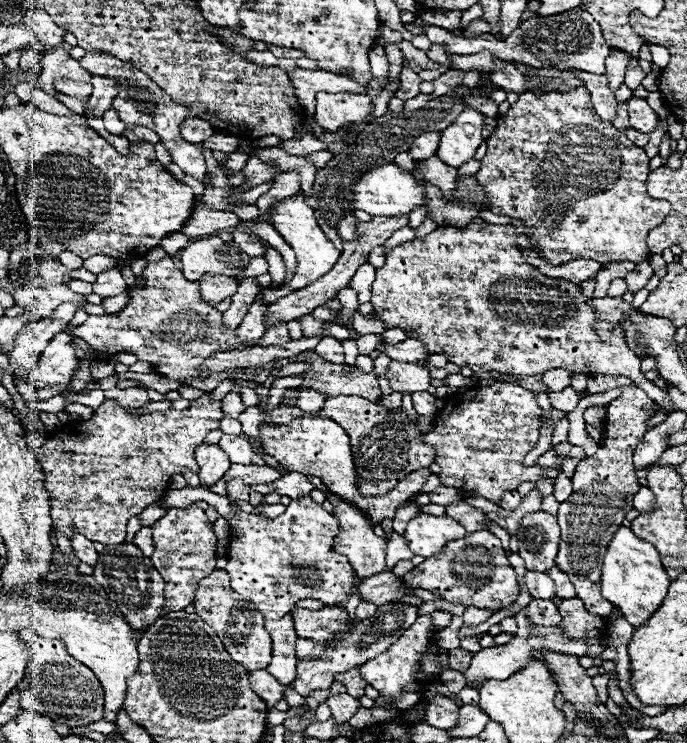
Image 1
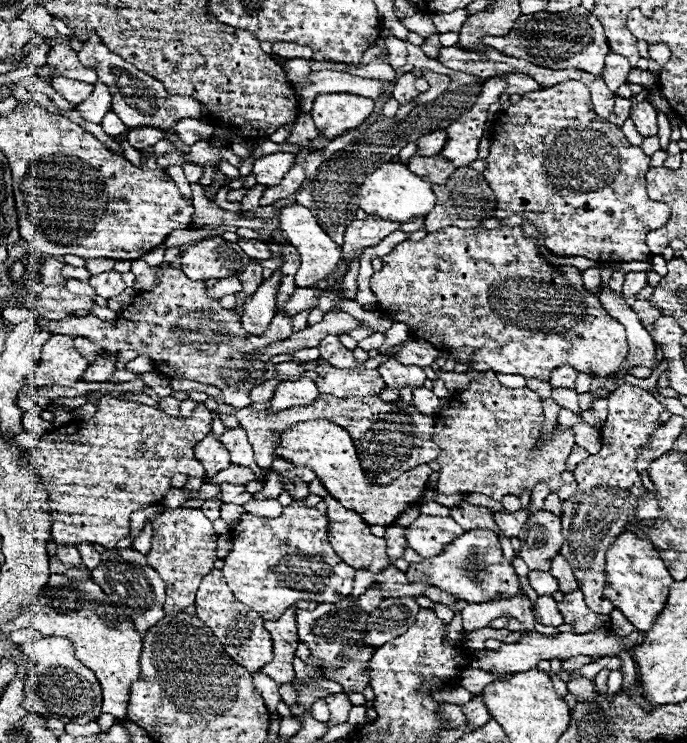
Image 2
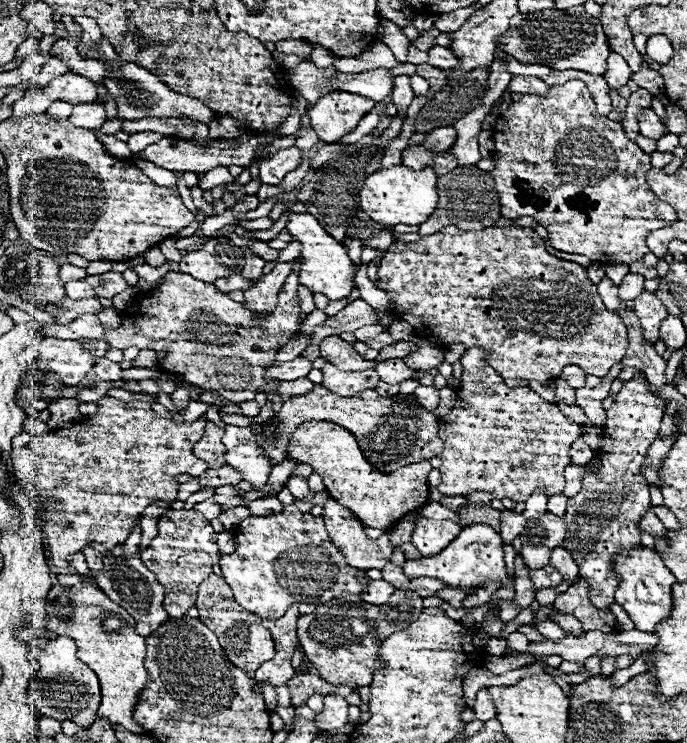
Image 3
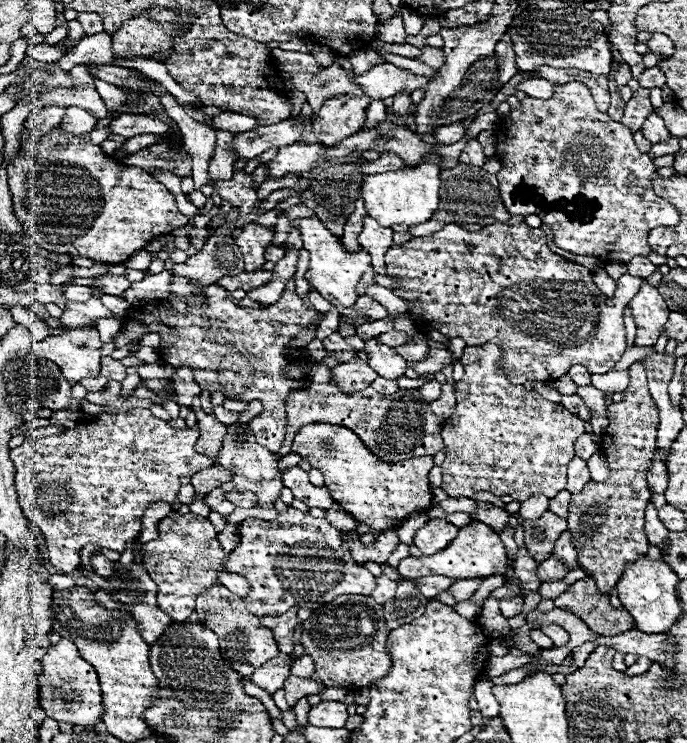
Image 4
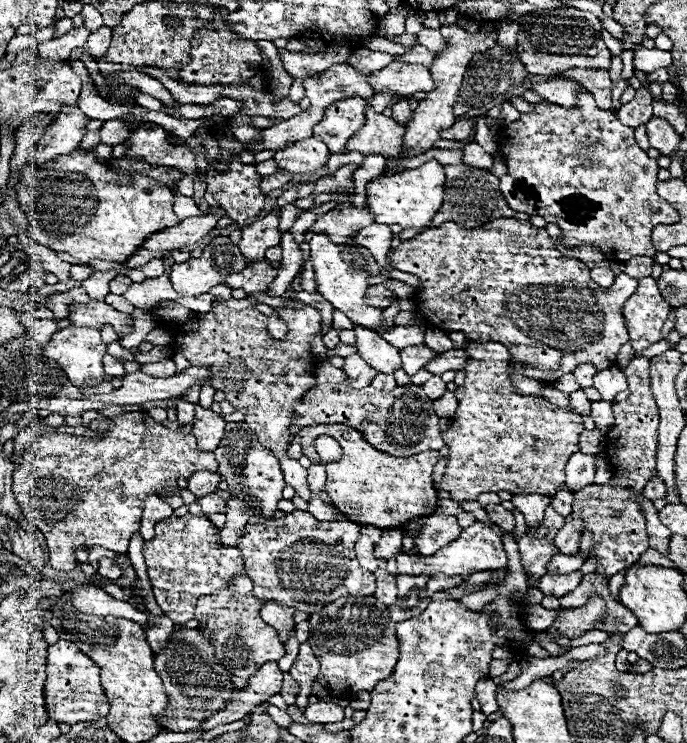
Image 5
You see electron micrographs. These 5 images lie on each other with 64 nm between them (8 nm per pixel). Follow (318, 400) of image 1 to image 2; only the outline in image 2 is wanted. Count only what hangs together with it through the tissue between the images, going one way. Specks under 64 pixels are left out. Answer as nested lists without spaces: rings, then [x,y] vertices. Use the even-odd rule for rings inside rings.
[[[302,378],[298,382],[284,382],[276,386],[268,412],[280,412],[292,406],[310,406],[318,400],[318,396],[320,392],[310,378]]]

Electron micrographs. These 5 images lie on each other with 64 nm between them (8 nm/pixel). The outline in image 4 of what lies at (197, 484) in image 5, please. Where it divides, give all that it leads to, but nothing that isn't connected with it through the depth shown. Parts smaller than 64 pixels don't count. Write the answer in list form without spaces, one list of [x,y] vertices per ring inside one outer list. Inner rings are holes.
[[[212,466],[212,468],[204,468],[198,474],[192,476],[192,486],[196,492],[208,494],[214,488],[226,484],[232,480],[232,474],[228,474],[228,470],[224,470],[222,466]]]

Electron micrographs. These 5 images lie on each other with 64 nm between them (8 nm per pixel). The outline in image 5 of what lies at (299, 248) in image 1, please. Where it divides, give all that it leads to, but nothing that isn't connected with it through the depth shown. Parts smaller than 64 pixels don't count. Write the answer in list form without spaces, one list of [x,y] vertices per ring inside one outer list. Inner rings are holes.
[[[312,228],[306,230],[304,240],[310,246],[312,252],[312,266],[316,274],[316,286],[318,292],[340,312],[344,312],[354,324],[366,326],[366,328],[376,328],[382,322],[382,312],[366,306],[364,304],[364,294],[368,290],[368,272],[378,274],[378,264],[372,258],[370,250],[364,246],[346,246],[346,244],[334,244],[330,242],[328,234],[324,232],[314,232]]]

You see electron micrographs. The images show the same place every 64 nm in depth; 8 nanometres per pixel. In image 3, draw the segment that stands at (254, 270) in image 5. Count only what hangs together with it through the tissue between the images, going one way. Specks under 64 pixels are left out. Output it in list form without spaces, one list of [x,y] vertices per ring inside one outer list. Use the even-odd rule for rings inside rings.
[[[234,274],[234,276],[228,276],[228,278],[218,278],[214,282],[214,286],[222,292],[222,294],[228,294],[228,292],[234,292],[234,290],[248,290],[252,286],[252,282],[244,280],[240,274]]]

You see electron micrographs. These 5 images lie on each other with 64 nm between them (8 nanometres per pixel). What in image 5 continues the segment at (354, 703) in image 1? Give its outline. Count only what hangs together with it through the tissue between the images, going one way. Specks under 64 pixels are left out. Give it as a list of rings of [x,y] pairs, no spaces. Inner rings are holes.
[[[318,702],[318,704],[308,704],[304,716],[312,724],[334,724],[344,720],[344,708],[334,702]]]

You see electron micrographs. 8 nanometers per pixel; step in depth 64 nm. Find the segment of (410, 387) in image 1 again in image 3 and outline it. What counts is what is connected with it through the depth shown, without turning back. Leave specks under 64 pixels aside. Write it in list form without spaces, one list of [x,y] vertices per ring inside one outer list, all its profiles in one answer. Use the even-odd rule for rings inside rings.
[[[392,358],[392,360],[386,360],[386,362],[378,362],[374,370],[380,374],[382,382],[386,382],[386,384],[400,384],[404,380],[414,380],[416,374],[418,374],[416,370],[408,368],[402,358],[396,358],[396,360]]]

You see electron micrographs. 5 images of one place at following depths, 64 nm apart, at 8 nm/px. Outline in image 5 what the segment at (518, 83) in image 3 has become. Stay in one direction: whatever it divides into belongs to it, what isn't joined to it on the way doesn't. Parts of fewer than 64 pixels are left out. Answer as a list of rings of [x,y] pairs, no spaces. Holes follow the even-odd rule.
[[[552,78],[552,80],[544,80],[544,82],[536,82],[530,86],[530,90],[534,90],[538,96],[542,96],[548,102],[560,104],[564,108],[572,108],[576,106],[576,90],[578,90],[578,82],[568,82],[568,80],[560,80],[560,78]]]

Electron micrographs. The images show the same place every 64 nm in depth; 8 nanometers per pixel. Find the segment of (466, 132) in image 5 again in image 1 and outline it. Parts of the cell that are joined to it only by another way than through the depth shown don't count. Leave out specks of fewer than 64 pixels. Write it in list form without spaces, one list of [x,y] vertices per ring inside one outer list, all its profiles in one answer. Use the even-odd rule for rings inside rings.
[[[438,132],[422,134],[410,146],[410,156],[414,160],[426,160],[426,158],[430,158],[430,156],[434,156],[434,152],[438,148],[438,142],[440,142],[440,134]]]

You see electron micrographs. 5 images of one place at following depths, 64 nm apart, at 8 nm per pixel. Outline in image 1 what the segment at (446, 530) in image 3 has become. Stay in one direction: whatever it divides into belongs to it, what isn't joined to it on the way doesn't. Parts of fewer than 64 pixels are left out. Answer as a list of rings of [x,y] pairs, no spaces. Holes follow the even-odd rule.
[[[422,512],[408,522],[406,534],[404,534],[412,552],[424,558],[434,556],[448,542],[464,536],[466,536],[466,530],[450,516],[430,516]]]

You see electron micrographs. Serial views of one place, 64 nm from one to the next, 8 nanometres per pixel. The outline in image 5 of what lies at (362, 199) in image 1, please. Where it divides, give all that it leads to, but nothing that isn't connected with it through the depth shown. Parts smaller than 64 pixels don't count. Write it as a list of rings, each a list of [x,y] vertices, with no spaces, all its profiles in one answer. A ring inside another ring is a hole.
[[[430,160],[422,164],[420,168],[388,174],[388,176],[376,176],[366,184],[366,198],[368,206],[374,214],[374,220],[378,224],[398,224],[402,228],[426,228],[430,226],[434,214],[442,206],[444,196],[444,166],[436,160]]]

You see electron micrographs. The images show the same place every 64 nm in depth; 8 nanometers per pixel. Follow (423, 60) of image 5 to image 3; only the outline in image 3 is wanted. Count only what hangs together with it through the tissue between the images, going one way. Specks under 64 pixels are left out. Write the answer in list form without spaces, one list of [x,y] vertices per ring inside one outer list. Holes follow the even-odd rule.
[[[434,46],[430,50],[430,62],[442,70],[450,70],[452,66],[458,66],[456,54],[452,54],[452,50],[442,48],[442,46]]]

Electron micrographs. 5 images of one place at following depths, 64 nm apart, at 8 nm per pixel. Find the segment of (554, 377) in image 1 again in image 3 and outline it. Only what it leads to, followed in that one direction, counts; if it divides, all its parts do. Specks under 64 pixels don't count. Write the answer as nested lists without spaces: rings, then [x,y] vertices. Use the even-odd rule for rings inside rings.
[[[566,366],[564,370],[562,370],[562,374],[556,378],[556,380],[566,380],[572,388],[582,388],[582,384],[584,384],[584,372],[578,368],[578,366]]]

